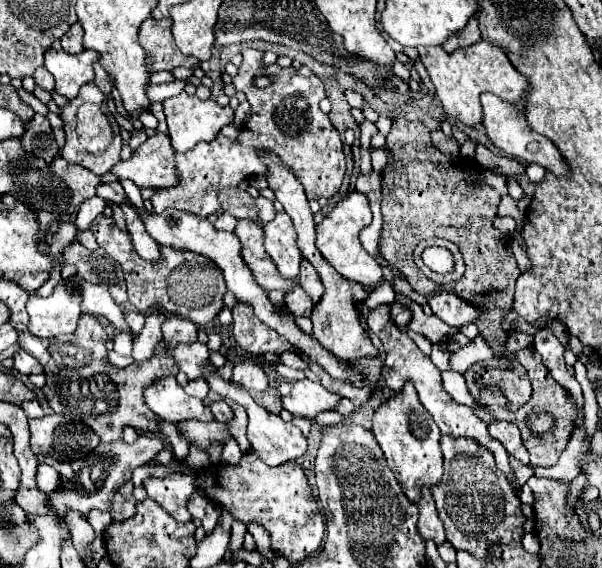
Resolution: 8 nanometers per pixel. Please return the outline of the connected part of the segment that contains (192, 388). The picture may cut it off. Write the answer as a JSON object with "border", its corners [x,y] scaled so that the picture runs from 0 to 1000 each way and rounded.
{"border":[[[339,664],[336,667],[319,667],[319,671],[312,671],[312,678],[306,681],[306,688],[312,695],[319,695],[319,699],[342,702],[342,695],[346,695],[346,674],[342,674]]]}

